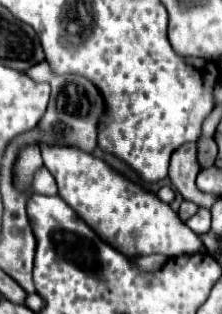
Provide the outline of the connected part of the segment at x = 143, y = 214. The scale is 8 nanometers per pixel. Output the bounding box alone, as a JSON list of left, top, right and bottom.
[41,145,205,257]

